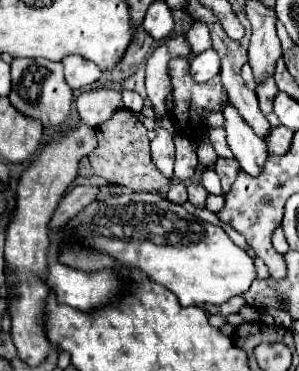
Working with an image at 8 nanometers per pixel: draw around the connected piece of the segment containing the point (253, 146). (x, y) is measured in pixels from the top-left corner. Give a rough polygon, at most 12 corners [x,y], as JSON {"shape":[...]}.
{"shape":[[233,105],[223,107],[227,143],[241,169],[257,177],[267,145]]}

